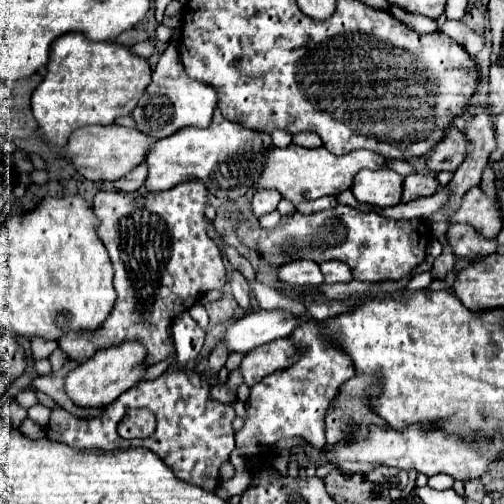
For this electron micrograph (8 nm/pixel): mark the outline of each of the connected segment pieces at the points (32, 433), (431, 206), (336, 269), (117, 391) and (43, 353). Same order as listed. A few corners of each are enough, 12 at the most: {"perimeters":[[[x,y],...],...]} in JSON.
{"perimeters":[[[22,421],[20,431],[30,439],[42,439],[44,429],[36,421]],[[448,189],[376,213],[388,219],[428,219],[450,197]],[[342,261],[320,265],[326,283],[348,283],[352,273]],[[136,341],[68,373],[78,407],[106,407],[144,379]],[[32,339],[34,359],[50,357],[58,341]]]}

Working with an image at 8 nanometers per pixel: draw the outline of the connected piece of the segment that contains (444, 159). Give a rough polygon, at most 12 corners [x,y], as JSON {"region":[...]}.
{"region":[[456,127],[428,153],[432,171],[456,171],[468,139]]}

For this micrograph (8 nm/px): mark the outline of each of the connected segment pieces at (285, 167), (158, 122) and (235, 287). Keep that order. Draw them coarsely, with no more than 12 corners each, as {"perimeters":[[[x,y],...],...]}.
{"perimeters":[[[274,147],[260,187],[294,205],[350,189],[386,159],[366,149]],[[170,41],[138,107],[136,129],[158,139],[206,127],[214,89],[188,77]],[[234,271],[230,291],[246,313],[252,311],[250,287]]]}

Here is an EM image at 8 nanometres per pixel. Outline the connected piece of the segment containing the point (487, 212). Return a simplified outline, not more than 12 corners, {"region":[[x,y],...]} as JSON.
{"region":[[472,187],[452,217],[484,237],[502,229],[498,199]]}

